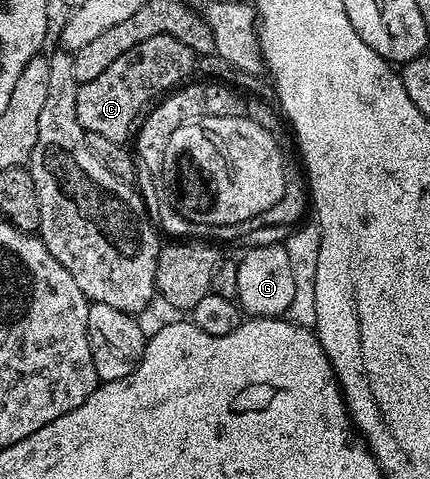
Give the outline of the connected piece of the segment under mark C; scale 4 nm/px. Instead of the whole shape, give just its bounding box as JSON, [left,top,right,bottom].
[76,34,194,143]

